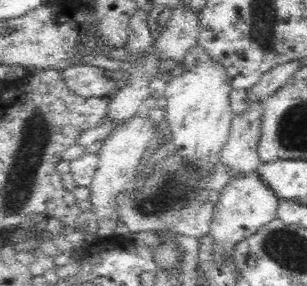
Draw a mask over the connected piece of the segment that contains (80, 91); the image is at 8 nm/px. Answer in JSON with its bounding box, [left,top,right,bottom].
[61,64,116,97]

